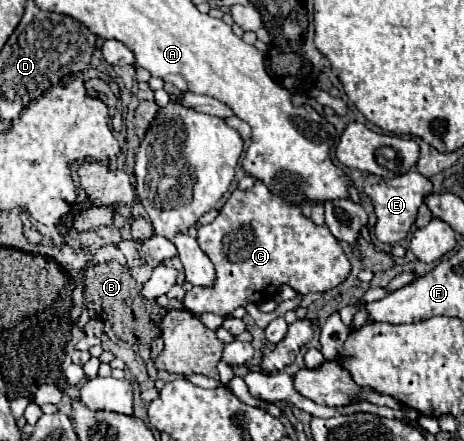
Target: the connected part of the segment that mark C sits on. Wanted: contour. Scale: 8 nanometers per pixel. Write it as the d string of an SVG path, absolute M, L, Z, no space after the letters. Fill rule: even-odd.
M259 180L247 192L235 190L229 196L229 200L223 204L223 208L219 210L219 216L211 224L197 228L197 242L199 242L201 250L213 262L217 278L215 278L213 286L207 286L207 288L194 286L186 292L183 304L195 316L201 316L205 312L227 316L235 308L247 306L249 302L257 304L257 302L267 302L269 298L273 300L279 294L283 284L291 286L299 294L325 292L325 290L331 290L331 288L343 284L351 272L351 264L349 264L339 240L331 234L329 226L315 224L311 218L307 218L301 212L301 208L297 204L289 204L281 196L273 194ZM187 300L193 300L193 306L187 306Z

